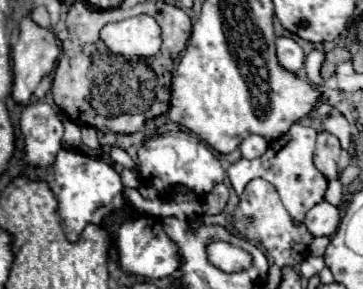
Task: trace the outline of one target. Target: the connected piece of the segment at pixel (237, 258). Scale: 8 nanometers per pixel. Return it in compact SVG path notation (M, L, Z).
M224 241L210 243L208 257L218 269L222 269L226 273L234 273L234 271L242 271L242 269L250 267L250 255L244 249L224 243Z

